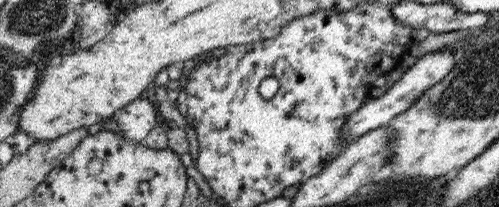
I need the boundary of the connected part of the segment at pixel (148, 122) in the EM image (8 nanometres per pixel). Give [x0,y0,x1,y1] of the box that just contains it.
[117,98,159,143]

